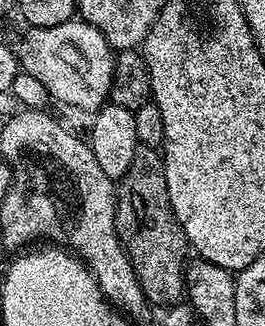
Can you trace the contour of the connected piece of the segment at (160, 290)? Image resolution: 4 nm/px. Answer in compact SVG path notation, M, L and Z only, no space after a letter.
M139 147L133 153L129 173L118 180L115 192L115 232L137 273L137 281L148 304L166 309L185 295L185 264L189 259L189 244L185 229L173 213L169 201L169 185L165 181L162 154L154 147Z

